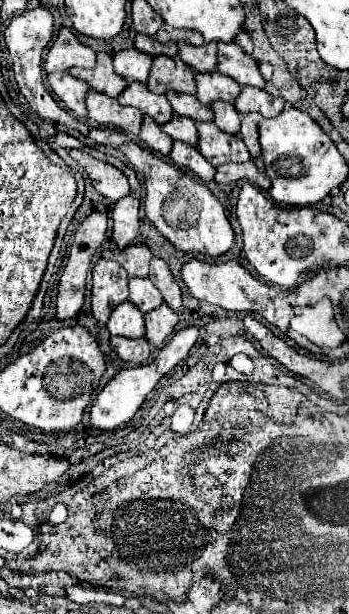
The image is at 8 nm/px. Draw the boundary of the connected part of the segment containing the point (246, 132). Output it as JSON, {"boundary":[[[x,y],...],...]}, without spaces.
{"boundary":[[[250,112],[242,116],[242,124],[240,124],[240,138],[244,140],[254,164],[262,170],[262,156],[260,156],[260,144],[258,144],[258,122],[262,120],[260,114]]]}

